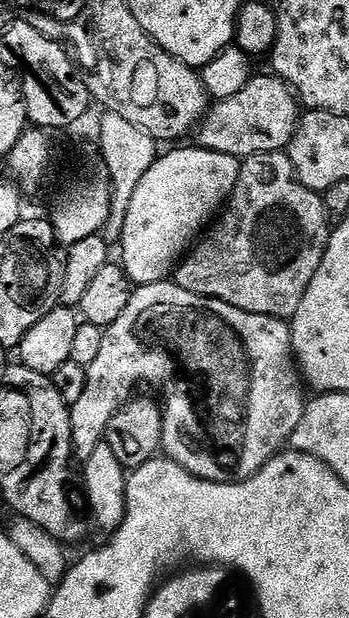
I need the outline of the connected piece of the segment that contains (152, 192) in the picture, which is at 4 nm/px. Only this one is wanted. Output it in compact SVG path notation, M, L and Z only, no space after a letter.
M175 146L172 152L160 155L153 162L153 166L149 170L149 174L145 174L145 178L141 178L141 183L137 185L137 190L133 193L133 202L129 202L129 210L125 214L125 226L121 230L123 236L123 257L121 263L123 269L127 271L127 277L130 278L132 285L140 284L162 284L174 273L178 263L187 255L189 249L200 239L201 233L216 219L217 213L226 205L227 199L231 196L233 186L237 186L237 174L241 163L240 157L230 156L229 154L217 154L213 150L205 150L198 146L192 148L179 148L183 146Z

